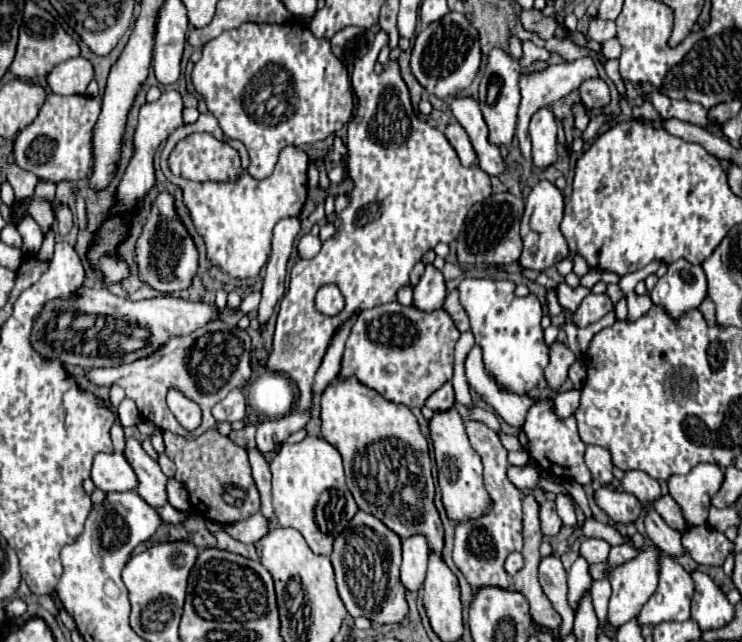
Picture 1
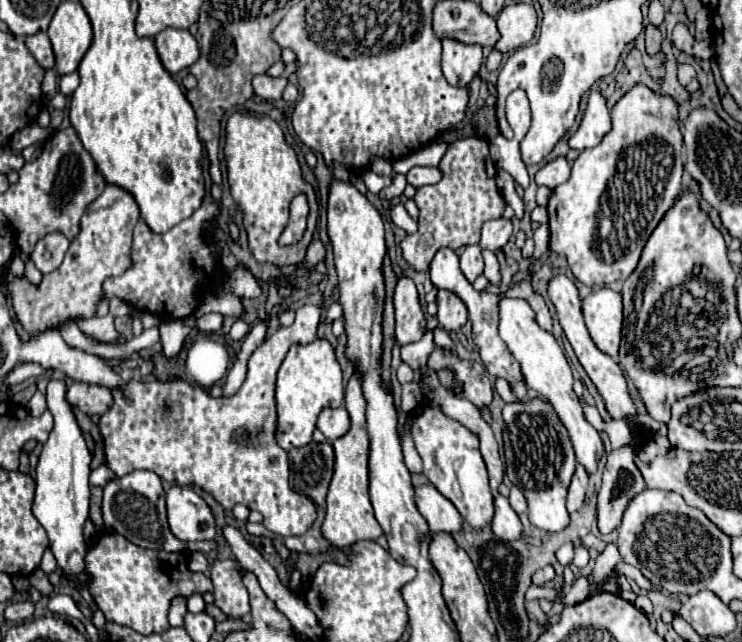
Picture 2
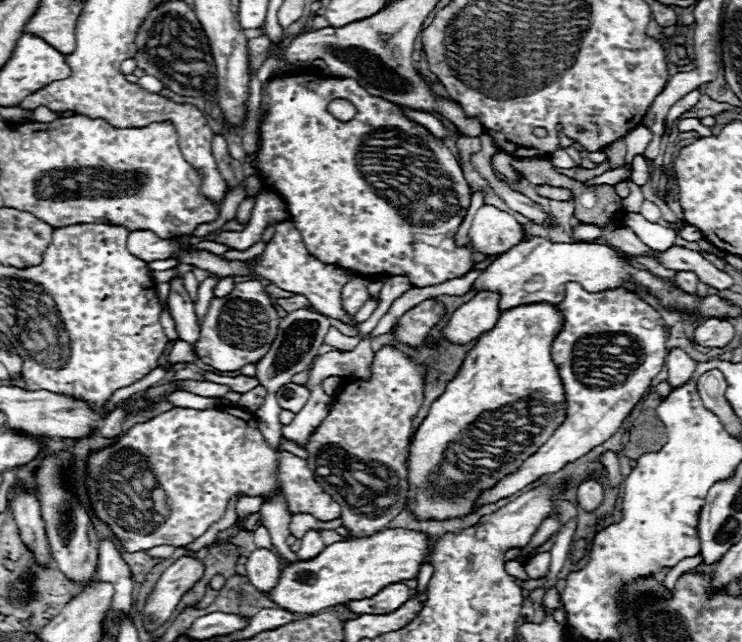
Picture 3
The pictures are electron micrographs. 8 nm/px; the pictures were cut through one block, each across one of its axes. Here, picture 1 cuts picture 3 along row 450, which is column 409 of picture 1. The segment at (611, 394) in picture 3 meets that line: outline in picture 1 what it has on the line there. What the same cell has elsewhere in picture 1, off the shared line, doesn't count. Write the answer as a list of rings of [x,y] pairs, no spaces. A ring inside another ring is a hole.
[[[414,534],[402,542],[404,558],[400,566],[402,582],[408,590],[418,590],[426,578],[426,562],[428,562],[428,542],[422,534]]]

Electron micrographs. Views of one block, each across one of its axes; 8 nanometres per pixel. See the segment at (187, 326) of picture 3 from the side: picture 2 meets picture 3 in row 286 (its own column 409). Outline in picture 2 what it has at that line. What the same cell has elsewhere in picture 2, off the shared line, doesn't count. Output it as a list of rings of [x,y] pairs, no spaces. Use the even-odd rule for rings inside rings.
[[[416,166],[412,168],[408,174],[408,184],[414,186],[414,188],[420,188],[420,186],[428,186],[428,184],[436,184],[440,182],[442,178],[442,172],[438,168],[426,168],[426,166]]]

